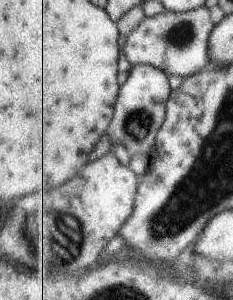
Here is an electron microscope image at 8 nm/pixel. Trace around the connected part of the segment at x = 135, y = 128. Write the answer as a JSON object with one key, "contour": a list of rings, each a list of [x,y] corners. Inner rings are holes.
{"contour":[[[129,65],[128,77],[121,85],[119,102],[115,103],[115,118],[107,129],[111,143],[119,141],[132,154],[152,154],[157,135],[165,124],[166,103],[172,89],[168,83],[168,73],[162,68],[144,65]]]}

